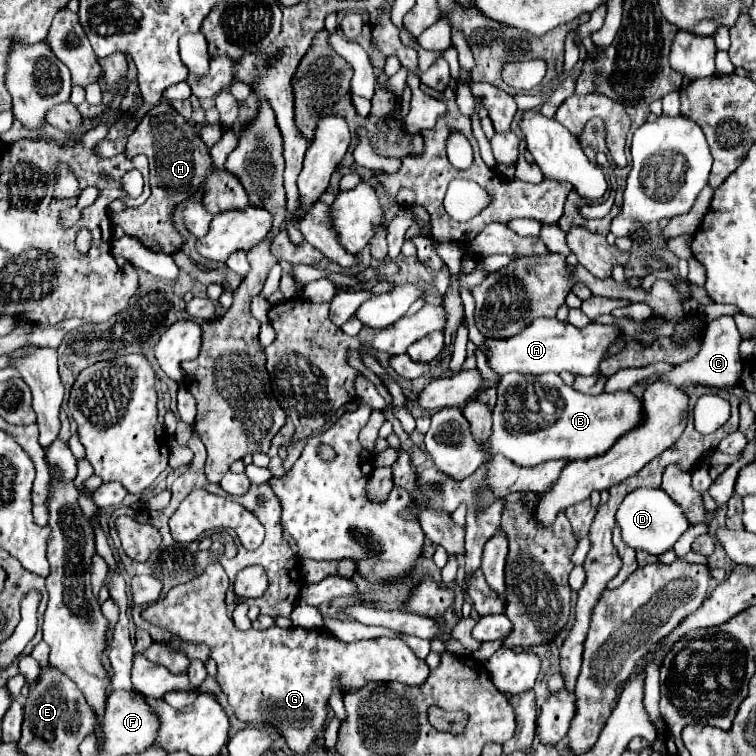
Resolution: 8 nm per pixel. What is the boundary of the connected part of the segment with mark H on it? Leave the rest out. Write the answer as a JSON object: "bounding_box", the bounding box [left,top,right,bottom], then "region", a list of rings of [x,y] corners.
{"bounding_box":[109,103,247,253],"region":[[[159,103],[147,111],[127,141],[127,155],[145,153],[149,159],[151,197],[141,207],[125,207],[119,201],[109,205],[111,223],[119,225],[129,237],[139,239],[147,249],[157,253],[177,253],[183,247],[183,237],[173,225],[175,207],[195,193],[203,193],[203,207],[211,213],[239,209],[247,205],[247,193],[239,179],[227,169],[215,169],[209,147],[199,139],[195,127],[181,117],[169,103]]]}

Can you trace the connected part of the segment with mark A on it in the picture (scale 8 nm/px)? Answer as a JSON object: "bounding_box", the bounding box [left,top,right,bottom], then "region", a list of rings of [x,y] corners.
{"bounding_box":[461,287,625,375],"region":[[[467,287],[461,289],[461,299],[465,317],[467,318],[467,327],[469,327],[469,339],[475,345],[483,345],[489,351],[489,367],[503,375],[509,371],[517,371],[517,373],[525,373],[525,375],[543,375],[543,373],[561,373],[561,371],[569,371],[573,375],[591,375],[597,371],[599,363],[607,357],[609,347],[615,341],[625,339],[623,327],[621,323],[611,323],[611,325],[599,325],[599,323],[589,323],[583,329],[573,327],[567,321],[557,321],[557,319],[535,319],[535,323],[531,323],[529,327],[525,327],[519,335],[511,337],[511,339],[487,339],[477,329],[474,320],[475,303],[473,303],[473,295],[469,295],[471,291]]]}

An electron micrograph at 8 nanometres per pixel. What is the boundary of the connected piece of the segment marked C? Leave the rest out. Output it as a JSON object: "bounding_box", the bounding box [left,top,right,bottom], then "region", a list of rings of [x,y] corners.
{"bounding_box":[661,317,743,387],"region":[[[719,317],[707,325],[699,353],[693,359],[677,365],[671,373],[661,375],[661,379],[667,379],[675,385],[707,383],[707,385],[715,385],[715,387],[737,387],[739,375],[743,369],[743,363],[739,357],[739,343],[741,343],[741,335],[735,327],[733,317]]]}

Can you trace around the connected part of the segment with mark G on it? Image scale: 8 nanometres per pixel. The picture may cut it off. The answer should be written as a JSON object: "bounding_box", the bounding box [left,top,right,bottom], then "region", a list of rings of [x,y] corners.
{"bounding_box":[143,559,429,753],"region":[[[217,559],[209,561],[205,571],[183,583],[173,587],[165,599],[153,603],[149,609],[143,611],[143,619],[147,619],[153,625],[171,629],[173,633],[181,635],[187,641],[205,641],[209,645],[209,655],[217,661],[217,681],[221,683],[223,691],[229,697],[229,705],[233,707],[235,715],[241,721],[249,721],[253,725],[257,723],[271,723],[279,729],[279,733],[285,737],[287,745],[293,751],[305,753],[307,747],[323,735],[323,727],[327,725],[327,701],[333,691],[333,681],[339,679],[339,691],[345,693],[353,687],[363,687],[363,683],[369,681],[399,681],[405,685],[419,685],[429,677],[429,665],[419,659],[401,639],[363,639],[355,643],[341,643],[335,635],[325,631],[305,631],[299,627],[293,629],[281,629],[271,627],[265,631],[239,631],[233,625],[233,619],[227,617],[225,611],[225,591],[229,587],[229,579],[225,569]]]}

